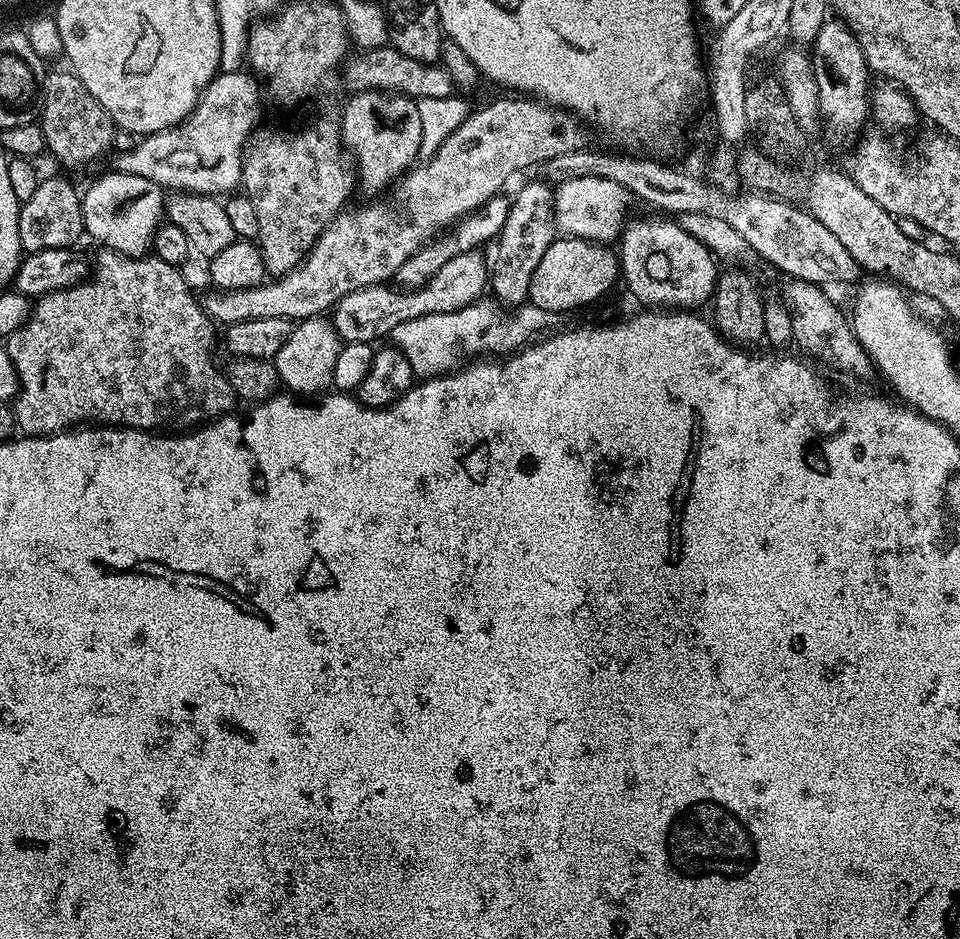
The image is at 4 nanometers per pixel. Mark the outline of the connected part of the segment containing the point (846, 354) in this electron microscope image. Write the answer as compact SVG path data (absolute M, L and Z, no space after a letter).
M789 279L784 288L782 303L792 316L793 341L795 347L809 352L816 360L837 368L840 372L849 372L852 376L864 376L873 371L874 364L869 359L863 345L854 334L849 317L827 296L825 289L818 284Z

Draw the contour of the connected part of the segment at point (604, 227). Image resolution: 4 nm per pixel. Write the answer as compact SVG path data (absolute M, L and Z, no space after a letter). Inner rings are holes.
M574 178L555 189L554 221L564 236L576 236L579 240L593 242L612 242L626 228L624 219L628 216L628 200L630 193L618 186L618 182L610 182L606 178Z

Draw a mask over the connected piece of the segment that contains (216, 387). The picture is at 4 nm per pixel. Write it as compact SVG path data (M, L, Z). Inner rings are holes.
M107 250L101 251L101 256L97 258L96 264L94 260L94 278L89 278L82 284L76 285L74 288L67 288L61 292L52 292L49 296L39 297L35 301L34 307L31 309L31 315L25 321L23 327L20 327L6 338L6 347L10 358L12 359L12 365L16 367L16 378L18 381L18 391L14 397L14 411L16 415L17 429L25 437L31 438L34 436L55 436L65 430L75 429L77 426L115 426L118 428L142 428L145 430L192 430L197 426L203 425L205 422L215 421L217 418L231 413L232 400L234 401L234 393L227 375L223 371L220 372L216 369L216 360L212 357L212 328L214 329L214 321L207 312L204 311L201 301L196 301L194 293L188 289L188 284L184 281L183 271L180 268L170 266L166 262L162 262L154 254L145 254L143 256L123 256L120 252L109 252Z

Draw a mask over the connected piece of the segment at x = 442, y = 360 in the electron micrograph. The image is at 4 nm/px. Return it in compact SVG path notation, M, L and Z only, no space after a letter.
M527 302L507 314L495 303L484 303L468 304L453 312L435 312L422 318L410 318L402 322L402 326L394 326L394 330L390 333L391 343L399 348L406 362L410 362L413 377L431 378L455 373L465 363L464 356L480 358L483 357L480 356L483 352L489 352L492 355L489 357L492 358L507 357L523 349L534 338L531 336L538 332L547 333L561 327L559 326L562 320L561 313L542 310Z

